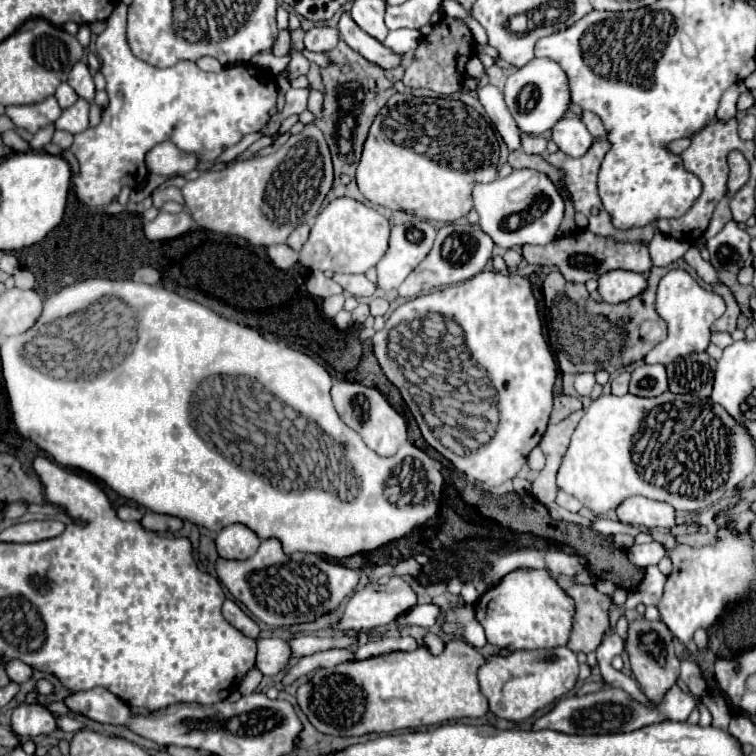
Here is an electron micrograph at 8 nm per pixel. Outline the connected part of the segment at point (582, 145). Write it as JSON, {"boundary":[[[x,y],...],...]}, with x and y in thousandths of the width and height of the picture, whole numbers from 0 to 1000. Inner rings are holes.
{"boundary":[[[745,155],[734,168],[731,168],[731,181],[729,181],[737,194],[755,205],[755,208],[769,208],[779,194],[784,192],[787,181],[776,173],[774,163],[769,163],[766,155]]]}

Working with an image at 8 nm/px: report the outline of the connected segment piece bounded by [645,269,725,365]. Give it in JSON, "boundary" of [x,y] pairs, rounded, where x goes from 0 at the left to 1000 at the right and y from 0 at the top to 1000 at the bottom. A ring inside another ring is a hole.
{"boundary":[[[893,356],[893,358],[885,358],[872,372],[869,393],[866,393],[866,411],[882,430],[882,446],[853,470],[853,480],[885,483],[896,472],[906,472],[911,467],[935,462],[938,443],[940,443],[938,433],[946,422],[951,422],[959,414],[959,401],[954,390],[925,380],[925,374],[909,358]]]}

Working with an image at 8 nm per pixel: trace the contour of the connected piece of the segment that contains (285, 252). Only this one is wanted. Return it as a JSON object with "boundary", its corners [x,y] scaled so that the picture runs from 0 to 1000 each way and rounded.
{"boundary":[[[369,321],[369,324],[356,324],[356,327],[353,327],[353,337],[356,337],[356,343],[358,343],[369,356],[382,356],[382,353],[388,353],[388,351],[393,348],[393,335],[390,335],[385,327],[374,324],[374,321]]]}

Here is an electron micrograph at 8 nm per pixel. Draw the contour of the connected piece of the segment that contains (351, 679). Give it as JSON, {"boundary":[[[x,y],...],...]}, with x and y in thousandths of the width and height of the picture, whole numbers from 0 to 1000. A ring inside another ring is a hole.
{"boundary":[[[597,845],[581,866],[570,866],[562,853],[554,853],[544,864],[517,864],[485,874],[459,874],[438,885],[419,885],[403,903],[396,906],[393,930],[417,959],[417,964],[443,975],[467,975],[485,970],[504,972],[528,964],[552,964],[562,959],[589,956],[610,948],[639,948],[647,938],[631,901],[631,885],[639,877],[639,866],[634,866],[626,853],[610,845]]]}

